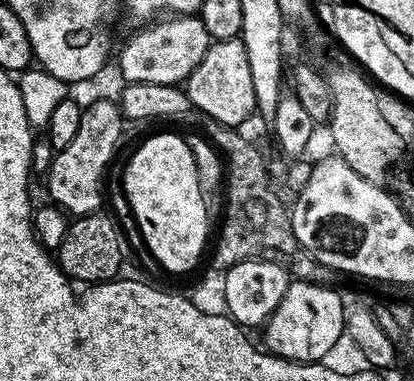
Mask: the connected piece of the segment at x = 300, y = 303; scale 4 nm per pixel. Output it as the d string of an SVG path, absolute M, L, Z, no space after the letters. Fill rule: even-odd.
M293 281L287 287L282 301L270 314L263 326L265 332L264 348L272 353L274 357L285 357L289 361L304 361L306 363L317 363L332 351L337 345L337 340L345 333L345 306L341 301L336 288L327 285L316 285L306 281Z

